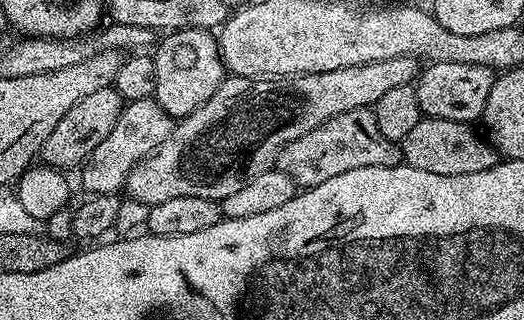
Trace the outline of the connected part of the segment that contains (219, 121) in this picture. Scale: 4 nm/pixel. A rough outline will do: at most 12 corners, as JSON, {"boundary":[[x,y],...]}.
{"boundary":[[420,66],[227,77],[126,178],[149,208],[221,200]]}

